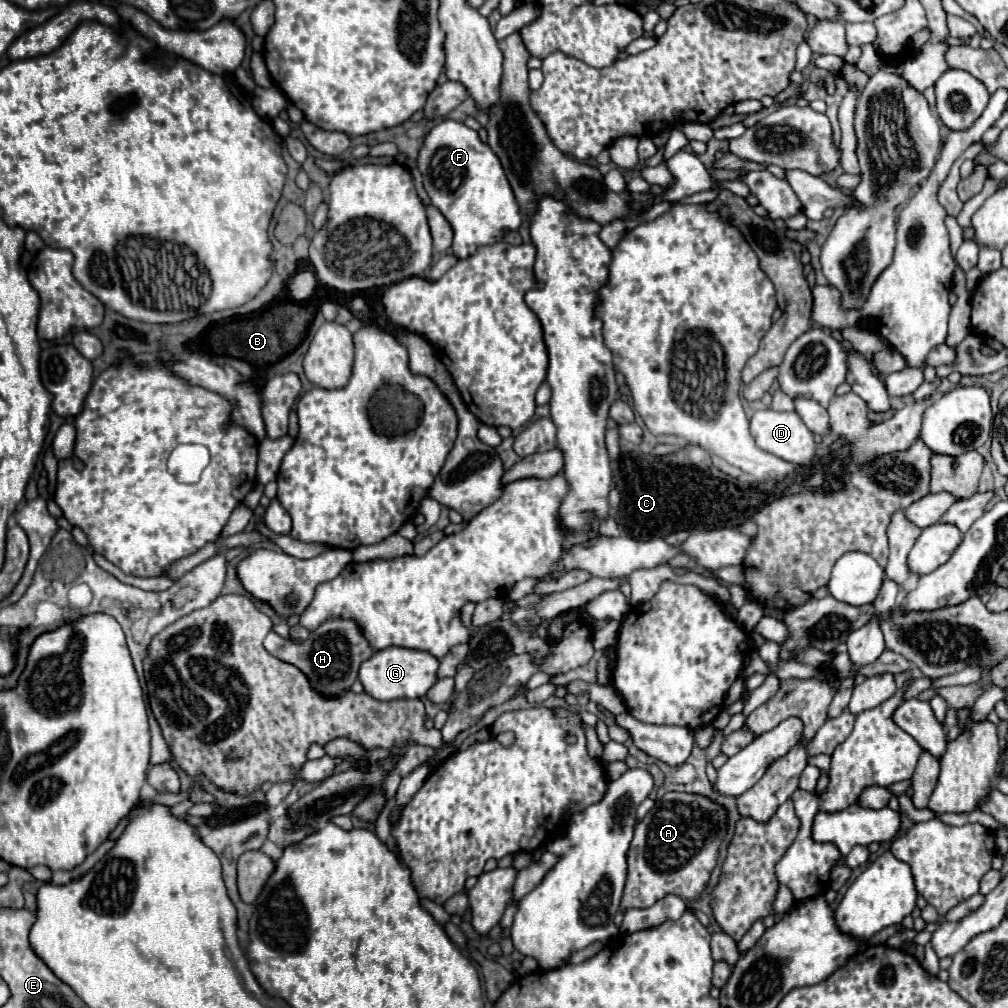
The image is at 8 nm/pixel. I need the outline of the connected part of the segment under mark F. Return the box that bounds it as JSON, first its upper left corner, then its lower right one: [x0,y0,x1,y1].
[418,120,522,258]

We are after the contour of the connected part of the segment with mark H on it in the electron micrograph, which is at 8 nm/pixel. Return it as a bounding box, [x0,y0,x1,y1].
[264,618,374,698]

